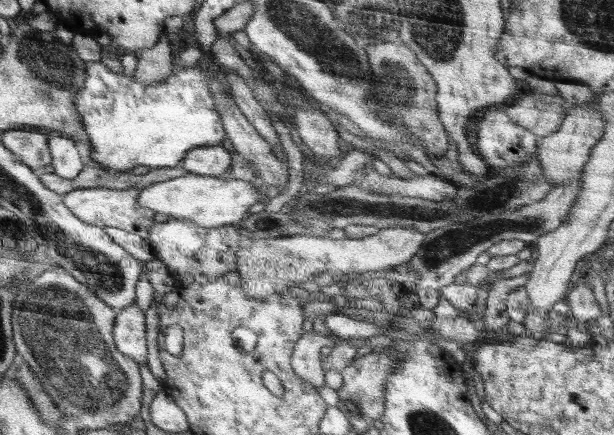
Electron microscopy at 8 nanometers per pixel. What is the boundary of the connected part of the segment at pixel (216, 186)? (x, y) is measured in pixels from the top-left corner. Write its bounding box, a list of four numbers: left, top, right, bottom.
[137,172,265,228]

